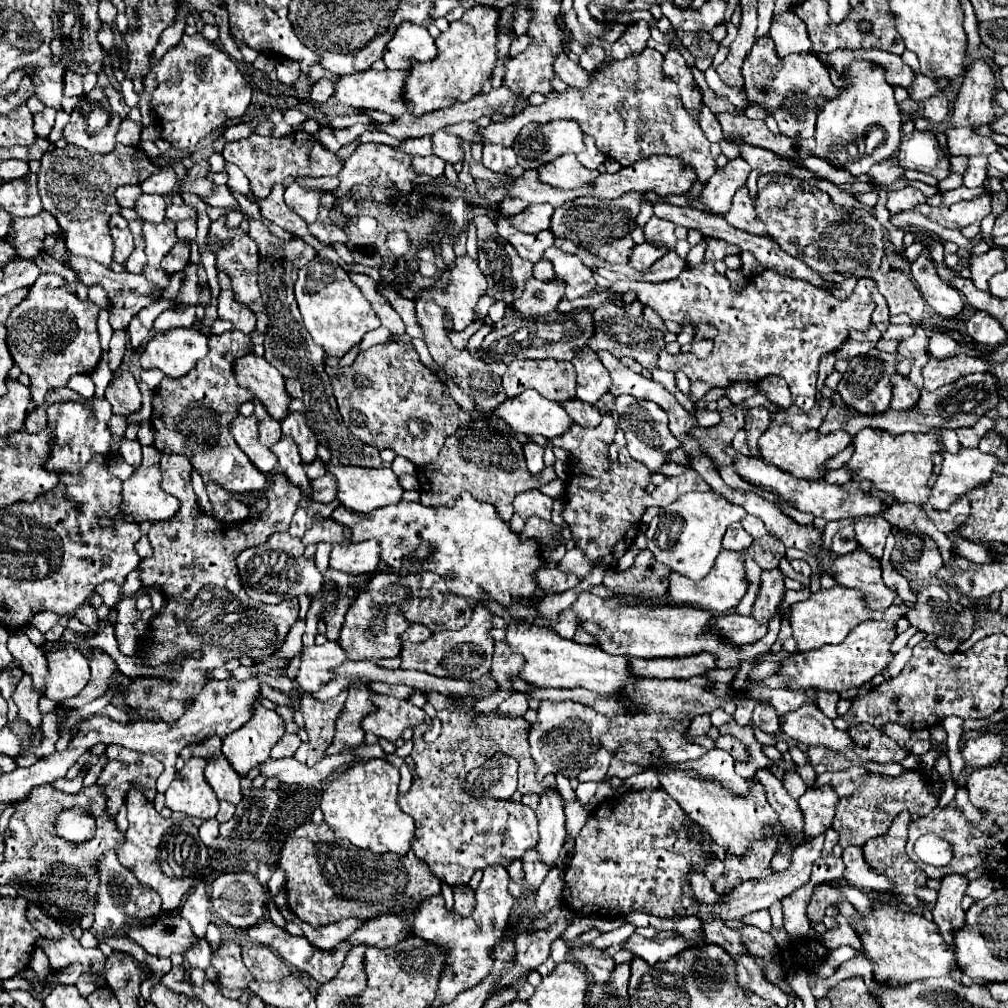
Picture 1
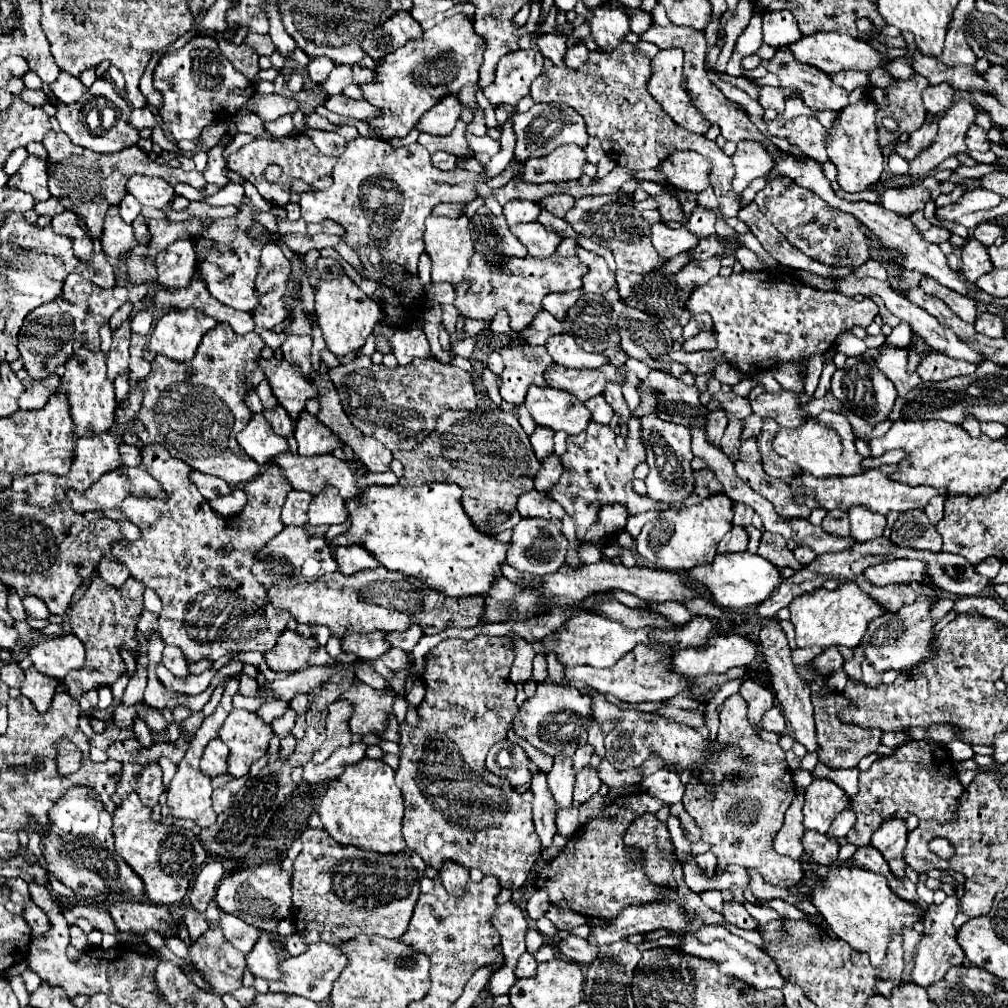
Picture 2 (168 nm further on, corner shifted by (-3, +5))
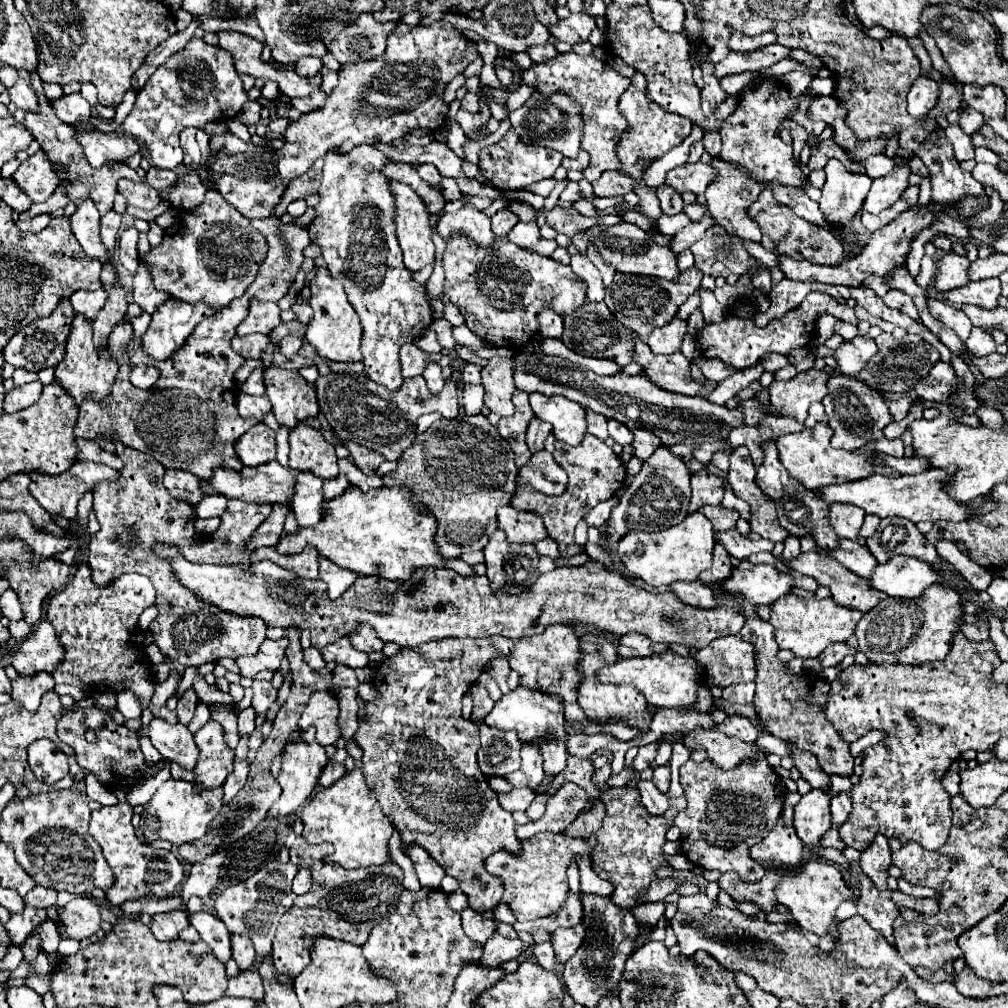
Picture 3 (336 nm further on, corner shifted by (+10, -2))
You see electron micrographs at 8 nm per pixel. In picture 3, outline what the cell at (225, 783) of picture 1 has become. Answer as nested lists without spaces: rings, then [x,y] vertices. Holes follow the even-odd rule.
[[[153,719],[149,725],[149,739],[153,747],[163,755],[163,759],[175,761],[187,771],[195,769],[195,763],[199,759],[199,749],[187,725],[183,723],[169,725],[163,719]]]

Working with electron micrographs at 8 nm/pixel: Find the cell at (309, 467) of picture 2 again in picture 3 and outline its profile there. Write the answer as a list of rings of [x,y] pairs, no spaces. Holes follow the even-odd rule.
[[[269,461],[259,467],[243,467],[233,473],[231,469],[215,469],[209,485],[215,493],[225,495],[227,499],[243,499],[251,503],[289,503],[295,493],[295,481],[299,471],[291,467],[283,467],[279,461]]]

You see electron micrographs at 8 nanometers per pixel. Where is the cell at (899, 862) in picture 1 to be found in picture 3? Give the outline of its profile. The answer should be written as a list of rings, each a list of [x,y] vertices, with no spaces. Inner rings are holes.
[[[877,833],[871,845],[865,851],[861,851],[859,865],[863,873],[869,875],[869,879],[877,885],[877,889],[885,891],[887,889],[887,867],[891,865],[891,849],[889,849],[887,837],[881,837],[881,833]]]

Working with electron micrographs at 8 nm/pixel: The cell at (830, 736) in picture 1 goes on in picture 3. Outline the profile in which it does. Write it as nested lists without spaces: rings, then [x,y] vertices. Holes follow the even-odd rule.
[[[729,715],[717,729],[721,729],[729,737],[737,737],[741,741],[755,741],[759,737],[759,727],[743,715]]]

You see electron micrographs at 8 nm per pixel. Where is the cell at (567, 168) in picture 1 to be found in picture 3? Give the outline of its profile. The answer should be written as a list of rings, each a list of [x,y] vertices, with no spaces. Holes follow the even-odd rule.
[[[509,131],[499,143],[485,147],[479,153],[479,165],[483,169],[483,175],[501,189],[525,189],[541,179],[553,177],[557,167],[561,167],[561,159],[563,159],[563,155],[553,149],[519,143],[517,137],[513,135],[513,131]]]

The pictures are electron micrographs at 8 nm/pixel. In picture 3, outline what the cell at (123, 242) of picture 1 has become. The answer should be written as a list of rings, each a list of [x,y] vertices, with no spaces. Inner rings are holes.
[[[85,201],[85,205],[79,205],[79,209],[69,217],[69,225],[71,225],[75,239],[83,247],[83,251],[89,257],[105,263],[109,251],[103,245],[101,235],[99,235],[99,219],[101,215],[97,207],[93,205],[93,201]]]

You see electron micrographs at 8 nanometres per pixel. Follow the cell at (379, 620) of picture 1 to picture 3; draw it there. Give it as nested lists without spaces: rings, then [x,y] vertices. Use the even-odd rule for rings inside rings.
[[[341,637],[341,639],[337,639],[335,643],[327,645],[321,653],[323,653],[323,659],[325,659],[325,661],[335,661],[335,663],[347,665],[347,667],[351,667],[351,669],[367,667],[367,665],[369,665],[367,653],[357,651],[347,637]]]

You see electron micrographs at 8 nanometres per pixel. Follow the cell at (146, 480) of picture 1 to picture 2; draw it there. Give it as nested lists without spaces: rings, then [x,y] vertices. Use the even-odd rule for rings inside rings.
[[[120,466],[110,474],[102,474],[94,486],[86,492],[66,490],[72,508],[78,514],[100,510],[100,508],[118,508],[126,496],[164,496],[162,486],[146,472],[144,466]]]

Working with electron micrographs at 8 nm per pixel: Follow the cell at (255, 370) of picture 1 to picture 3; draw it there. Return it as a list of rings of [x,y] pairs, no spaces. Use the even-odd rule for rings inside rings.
[[[281,367],[265,369],[265,389],[273,405],[273,415],[279,425],[293,429],[295,423],[315,417],[319,413],[315,391],[311,391],[305,379],[297,371],[287,371]]]

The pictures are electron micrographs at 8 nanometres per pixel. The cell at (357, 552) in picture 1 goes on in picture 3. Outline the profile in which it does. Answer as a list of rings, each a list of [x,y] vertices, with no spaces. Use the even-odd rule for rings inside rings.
[[[319,557],[319,577],[327,583],[329,597],[337,599],[337,597],[341,597],[349,589],[349,585],[355,583],[355,579],[359,575],[349,571],[349,569],[343,569],[343,567],[335,565],[333,561],[329,561],[325,557]]]

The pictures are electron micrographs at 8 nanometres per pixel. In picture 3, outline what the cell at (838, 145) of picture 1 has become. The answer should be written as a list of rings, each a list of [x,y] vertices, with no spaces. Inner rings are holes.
[[[835,159],[825,165],[825,173],[827,181],[821,189],[823,197],[819,205],[827,221],[841,229],[847,229],[851,217],[861,209],[869,193],[871,177],[865,173],[851,173],[841,161]]]

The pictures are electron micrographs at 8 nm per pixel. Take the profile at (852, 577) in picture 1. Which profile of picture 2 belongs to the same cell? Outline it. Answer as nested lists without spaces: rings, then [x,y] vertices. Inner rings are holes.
[[[892,560],[884,564],[870,566],[864,572],[866,580],[874,586],[888,586],[888,584],[910,584],[910,582],[926,582],[926,566],[922,560]]]

